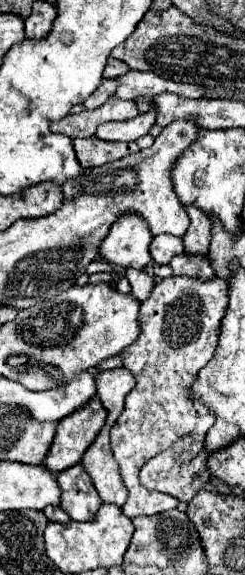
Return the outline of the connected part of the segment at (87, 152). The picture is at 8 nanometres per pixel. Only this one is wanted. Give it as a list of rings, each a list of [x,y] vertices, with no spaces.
[[[96,136],[74,138],[74,148],[84,168],[94,168],[106,162],[124,158],[132,152],[138,152],[138,146],[134,142],[106,142]]]

